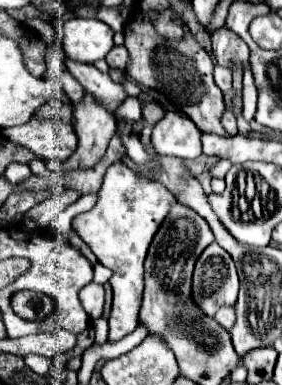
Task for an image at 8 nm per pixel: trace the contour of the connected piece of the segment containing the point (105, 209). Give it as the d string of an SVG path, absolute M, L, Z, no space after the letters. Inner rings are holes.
M113 164L104 176L101 190L97 192L95 206L90 211L78 214L72 221L72 228L93 250L97 260L103 266L113 270L113 276L109 280L113 286L113 308L109 316L109 340L111 342L117 342L123 336L131 334L139 324L139 308L141 308L141 296L143 296L143 260L147 256L147 248L151 244L151 238L155 236L155 230L161 226L163 218L167 216L167 210L171 208L171 202L175 202L175 198L161 182L147 182L139 178L125 164Z

